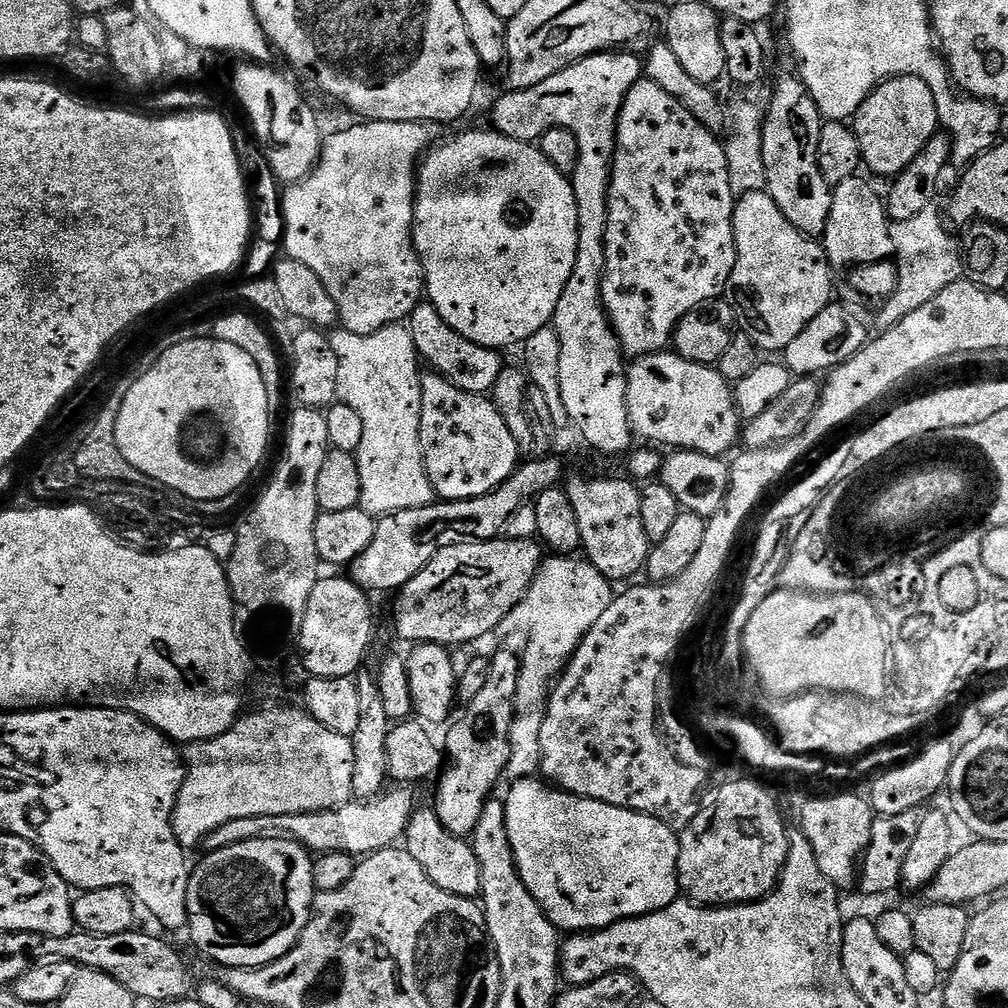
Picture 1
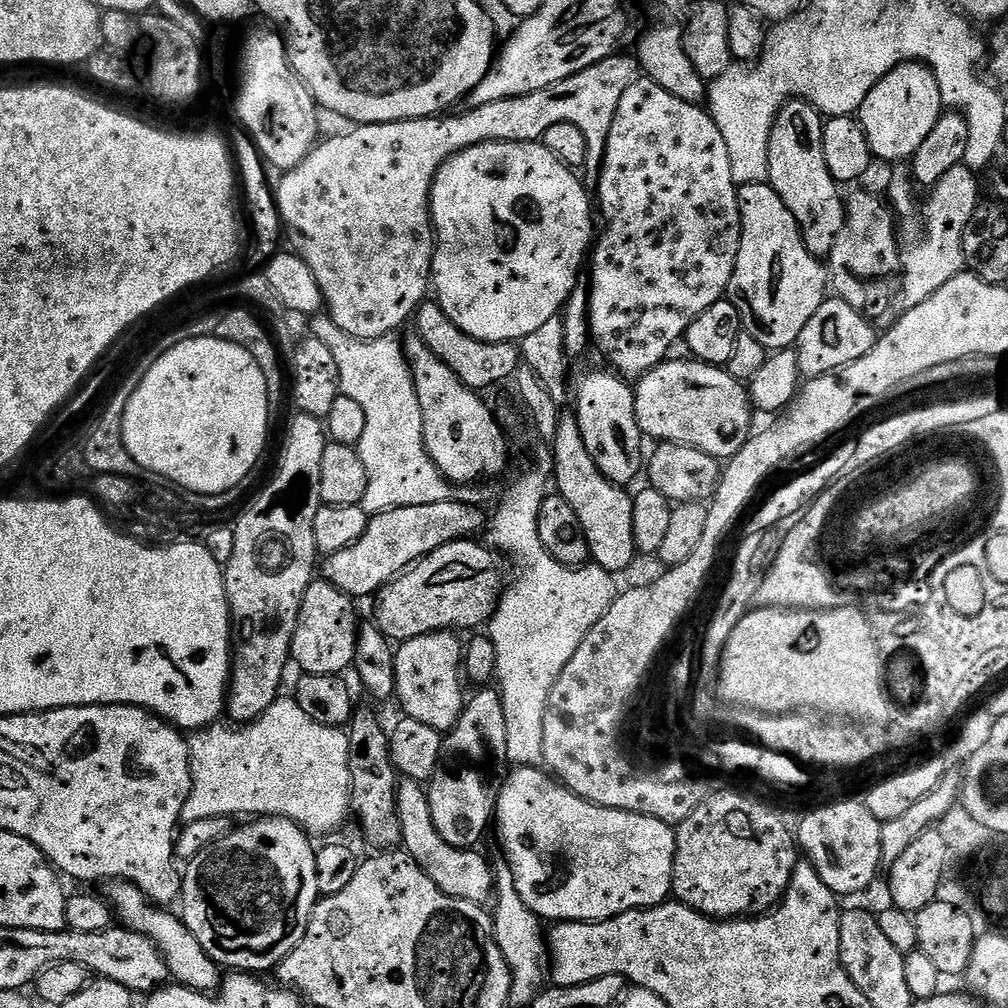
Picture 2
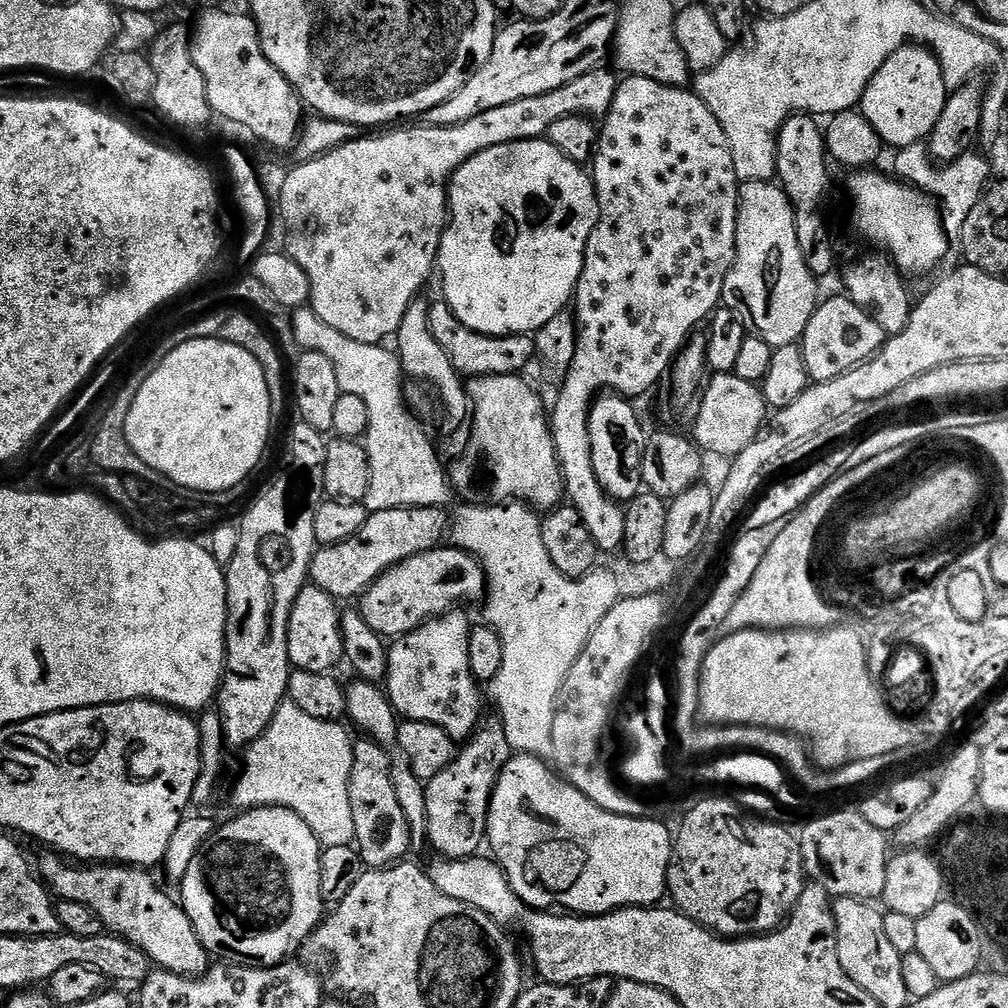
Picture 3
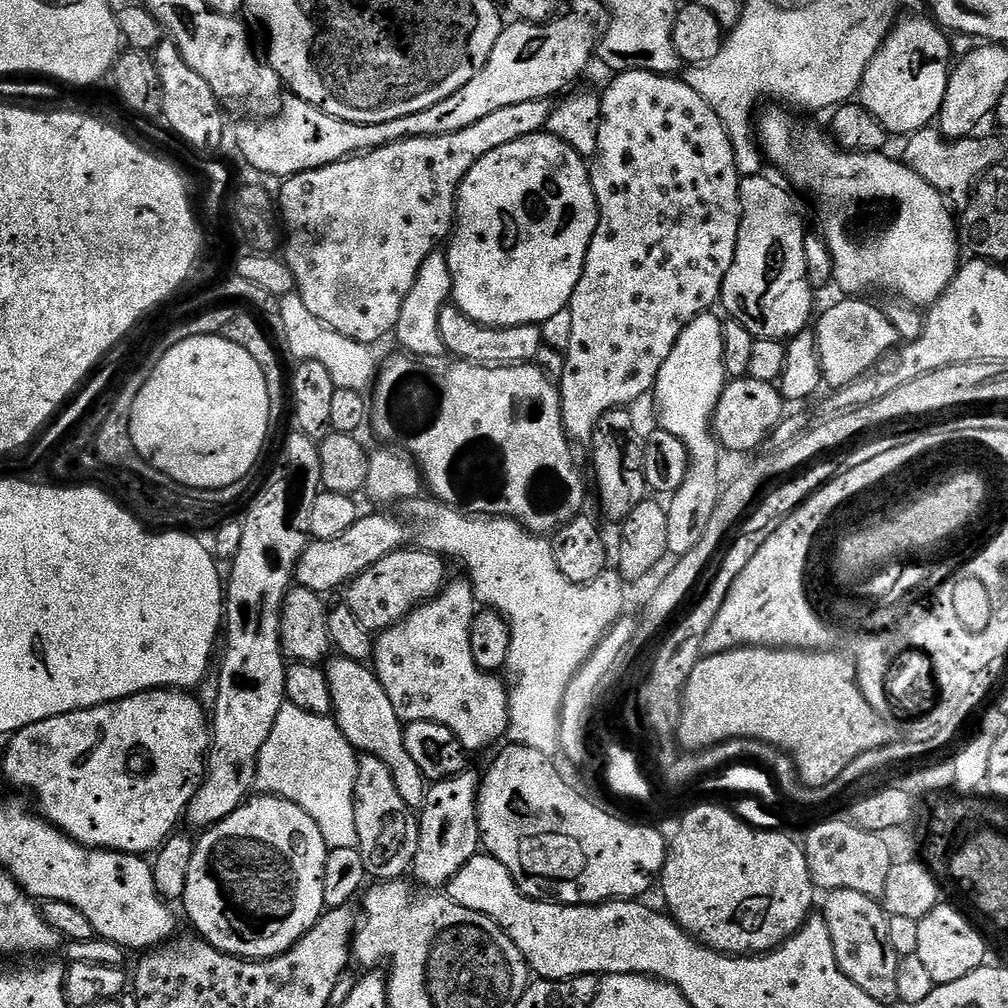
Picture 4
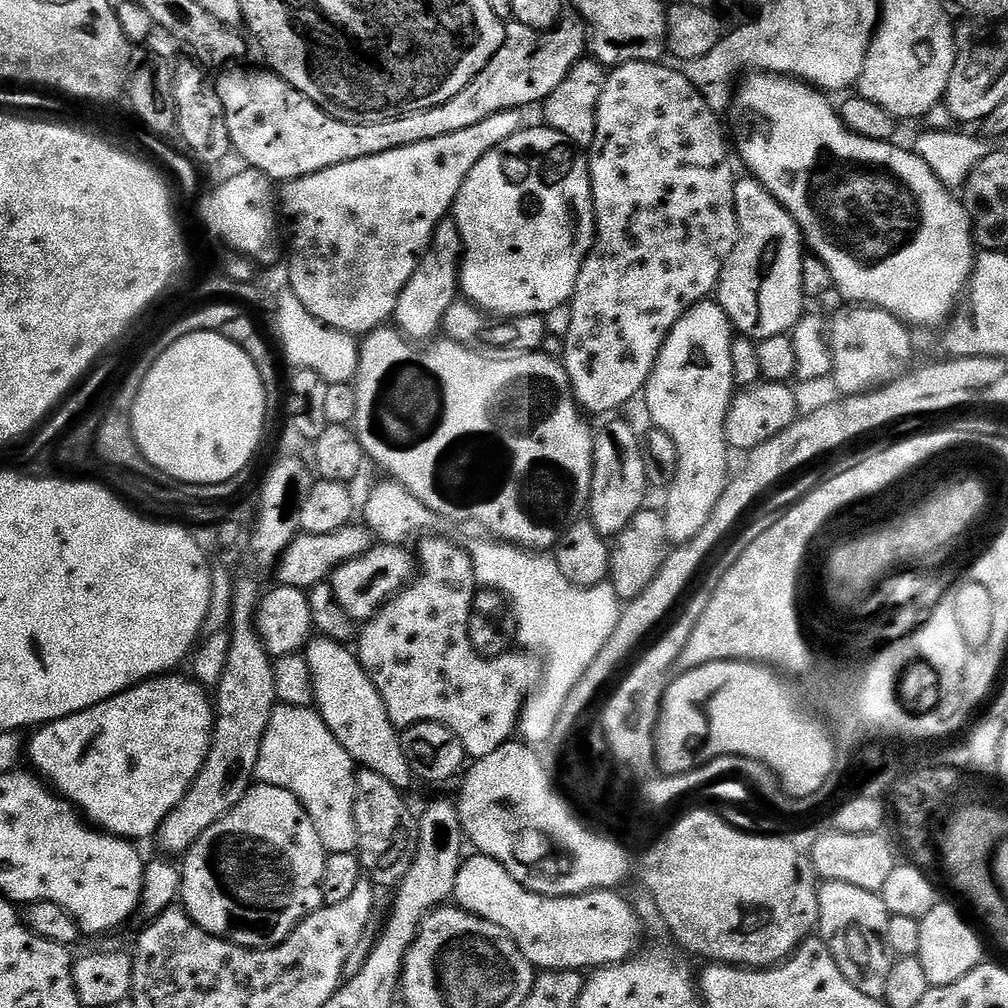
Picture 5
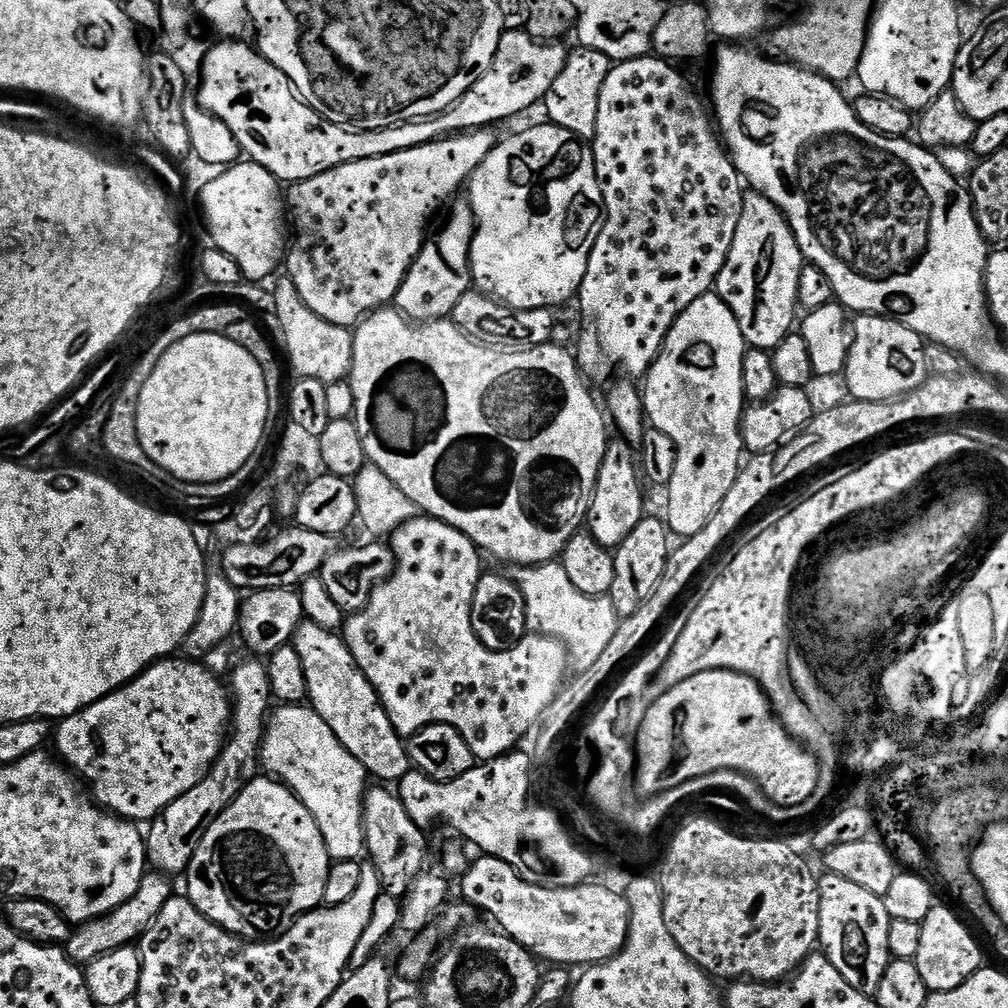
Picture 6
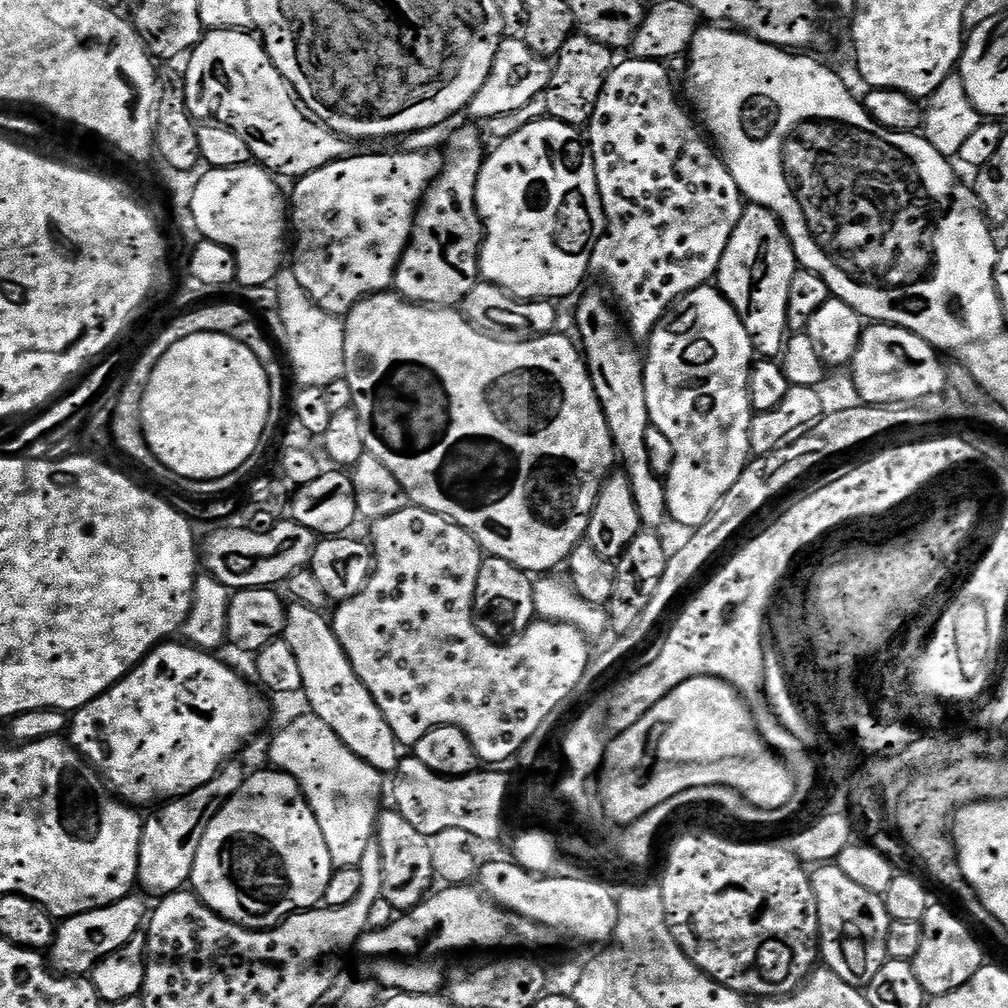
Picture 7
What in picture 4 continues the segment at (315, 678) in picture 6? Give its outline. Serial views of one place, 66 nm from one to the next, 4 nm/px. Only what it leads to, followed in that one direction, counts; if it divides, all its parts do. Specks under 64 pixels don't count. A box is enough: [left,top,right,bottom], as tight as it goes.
[326,658,426,810]

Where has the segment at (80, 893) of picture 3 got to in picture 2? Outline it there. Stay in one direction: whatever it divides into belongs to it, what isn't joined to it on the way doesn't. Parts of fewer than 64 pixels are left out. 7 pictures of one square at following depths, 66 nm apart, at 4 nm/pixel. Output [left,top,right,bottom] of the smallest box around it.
[106,880,222,993]

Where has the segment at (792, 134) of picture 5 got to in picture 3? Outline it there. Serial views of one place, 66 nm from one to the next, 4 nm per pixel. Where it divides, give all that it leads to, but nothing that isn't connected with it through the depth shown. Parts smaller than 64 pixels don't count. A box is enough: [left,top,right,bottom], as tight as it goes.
[848,170,949,272]

